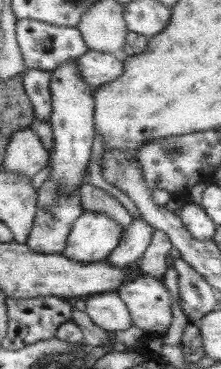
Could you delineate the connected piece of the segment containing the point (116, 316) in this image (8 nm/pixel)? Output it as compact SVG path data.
M99 293L85 299L86 307L84 312L101 329L113 332L129 329L133 325L127 305L116 293Z

